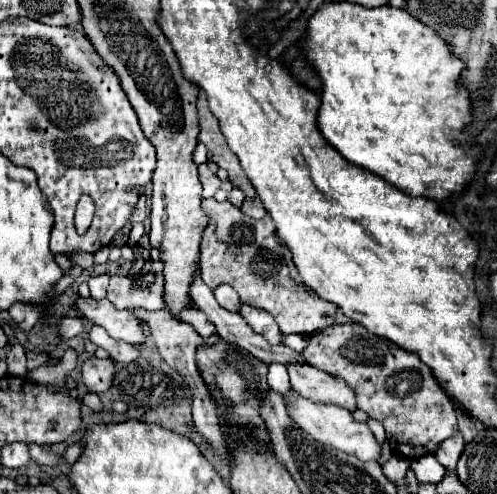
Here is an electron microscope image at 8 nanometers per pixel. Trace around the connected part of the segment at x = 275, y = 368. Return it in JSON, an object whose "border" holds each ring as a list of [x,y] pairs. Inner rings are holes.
{"border":[[[280,363],[268,365],[268,385],[270,385],[276,393],[280,393],[284,399],[286,399],[286,395],[292,391],[288,373],[286,373],[286,369],[284,369]]]}

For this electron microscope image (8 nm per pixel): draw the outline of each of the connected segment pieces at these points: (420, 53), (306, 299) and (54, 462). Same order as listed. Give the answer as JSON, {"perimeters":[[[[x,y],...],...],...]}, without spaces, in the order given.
{"perimeters":[[[[338,1],[338,3],[324,3],[318,11],[314,11],[310,15],[310,19],[306,21],[306,29],[302,33],[300,39],[300,49],[302,55],[306,59],[306,63],[318,73],[320,81],[322,81],[322,105],[318,111],[318,129],[324,135],[324,139],[350,163],[364,167],[380,177],[384,177],[388,183],[396,185],[398,189],[404,189],[406,193],[412,195],[422,195],[422,197],[432,197],[434,201],[444,201],[448,199],[452,193],[462,191],[466,187],[466,183],[470,183],[470,179],[474,177],[474,159],[480,155],[480,151],[476,149],[476,139],[468,137],[462,133],[464,125],[470,123],[472,115],[470,115],[470,105],[468,105],[468,93],[464,89],[458,89],[458,77],[460,71],[464,69],[464,63],[456,57],[452,57],[448,45],[444,45],[444,41],[440,41],[440,37],[436,37],[436,33],[432,33],[432,29],[428,29],[424,23],[416,21],[414,17],[410,17],[404,9],[396,9],[390,5],[382,5],[382,7],[364,7],[364,5],[356,5],[356,3],[348,3],[348,1]]],[[[236,211],[234,227],[206,227],[202,233],[200,271],[210,289],[220,283],[228,283],[242,301],[268,311],[278,323],[282,335],[306,335],[330,327],[338,307],[312,293],[312,289],[298,279],[290,263],[288,247],[282,245],[268,215],[264,219],[252,219]]],[[[28,445],[28,451],[32,461],[36,461],[40,466],[57,467],[59,465],[60,456],[46,453],[40,445]]]]}

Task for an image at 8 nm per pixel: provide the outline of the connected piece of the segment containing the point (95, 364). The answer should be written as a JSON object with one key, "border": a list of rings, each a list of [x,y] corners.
{"border":[[[90,357],[82,363],[82,383],[90,393],[104,393],[112,385],[114,365],[110,359]]]}

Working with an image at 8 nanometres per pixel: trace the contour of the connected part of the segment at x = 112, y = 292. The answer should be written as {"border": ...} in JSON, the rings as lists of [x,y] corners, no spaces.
{"border":[[[148,261],[144,263],[142,271],[134,277],[128,279],[126,275],[114,275],[112,277],[112,287],[108,287],[108,301],[112,301],[114,307],[118,309],[148,309],[148,311],[156,311],[156,309],[164,309],[166,301],[164,301],[164,273],[162,273],[162,261]]]}

